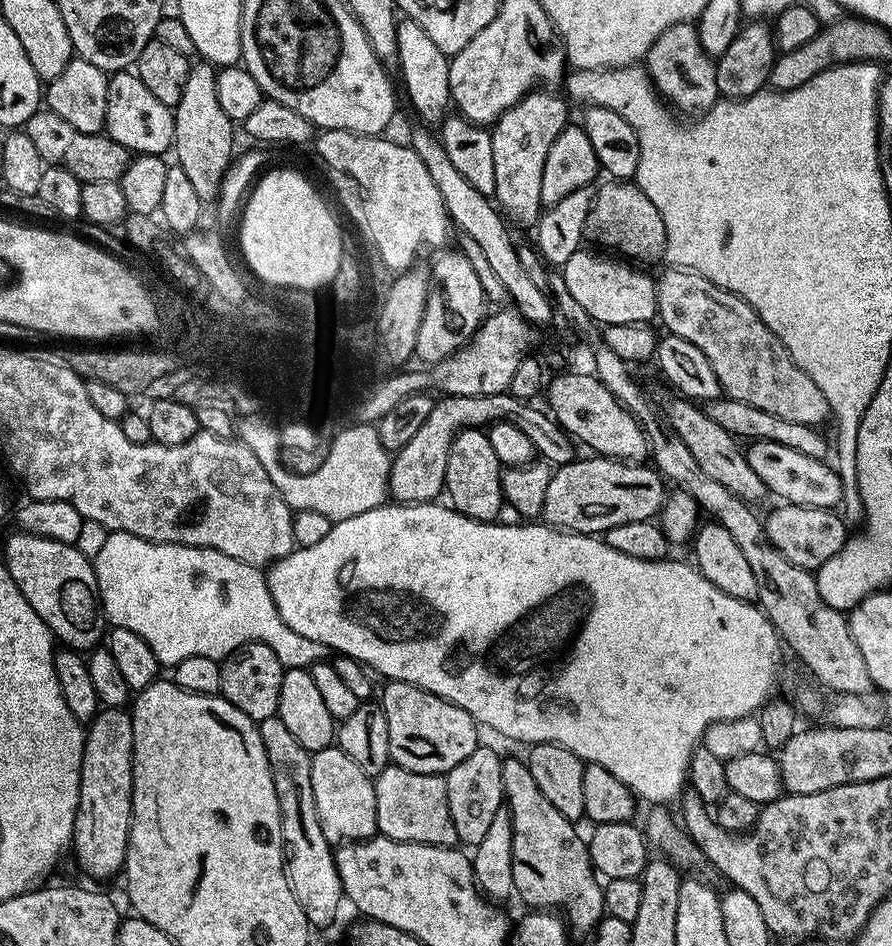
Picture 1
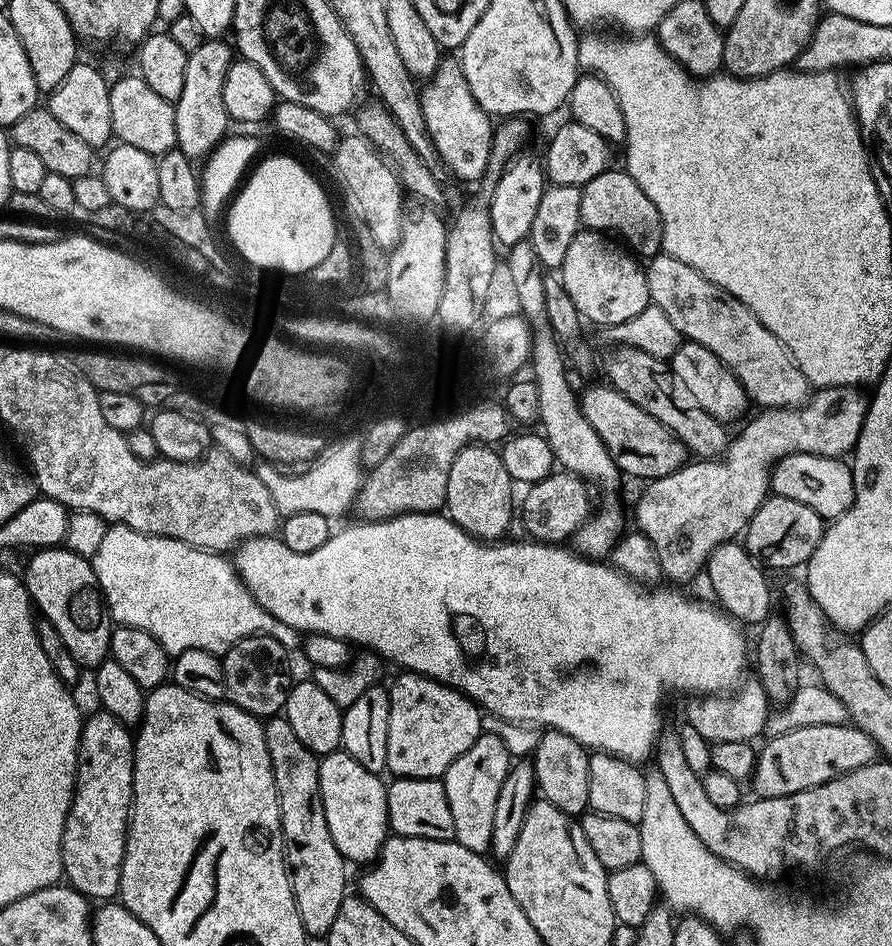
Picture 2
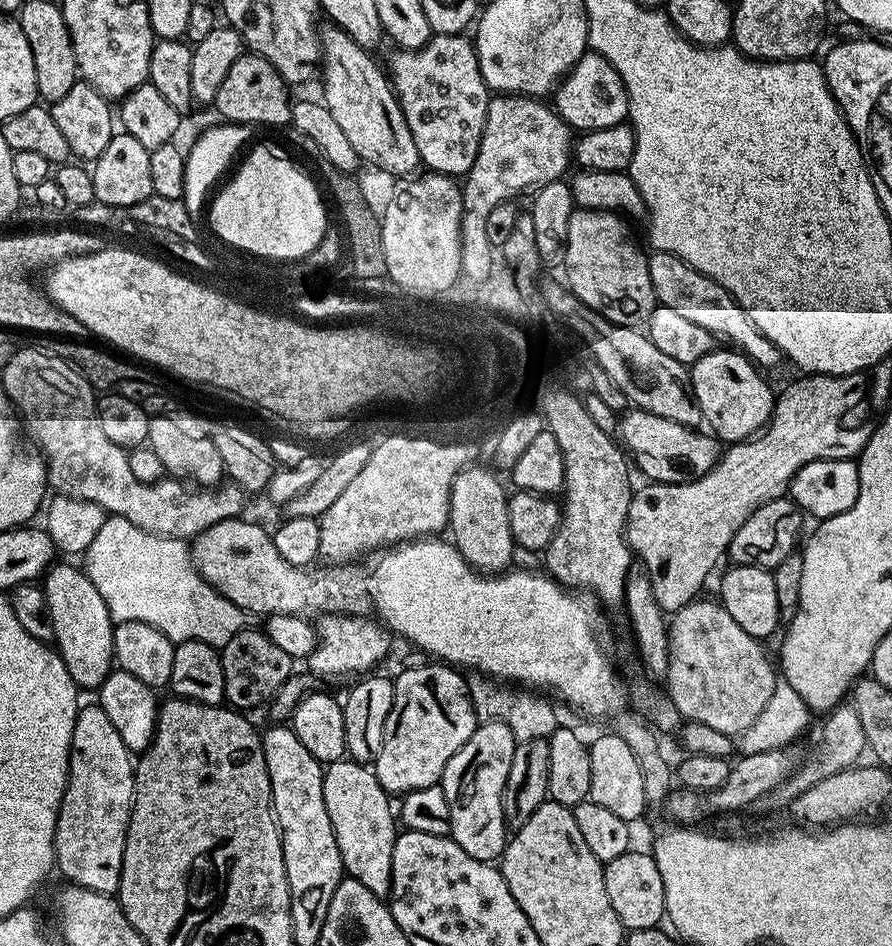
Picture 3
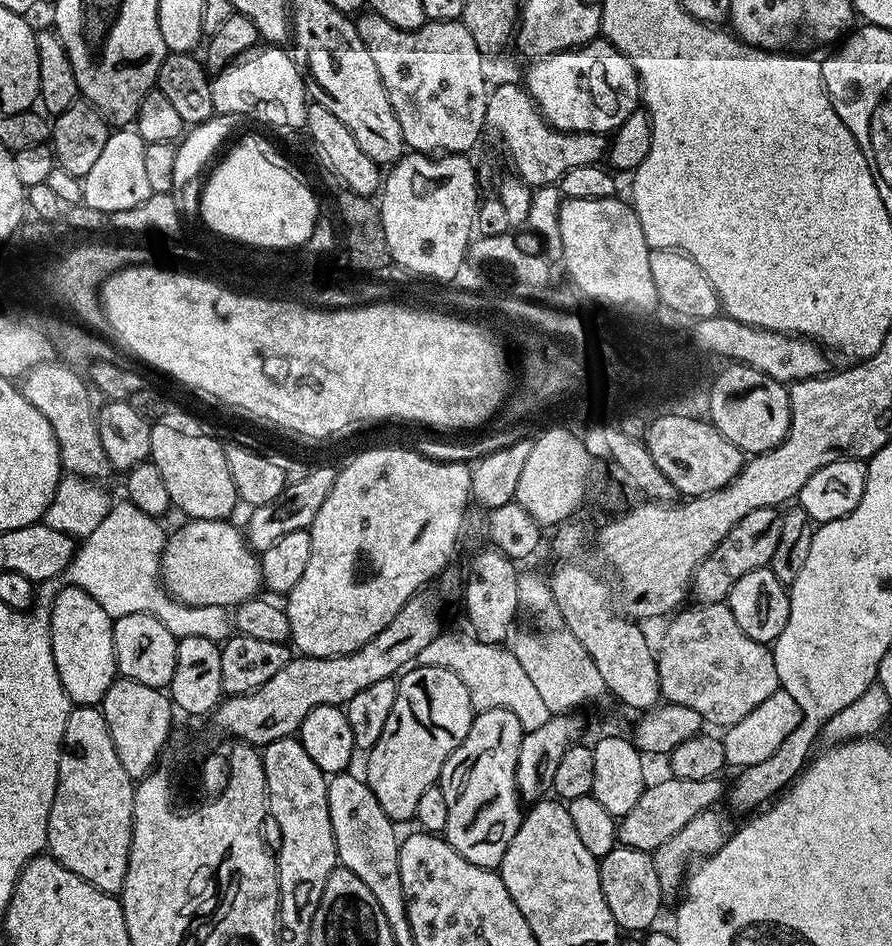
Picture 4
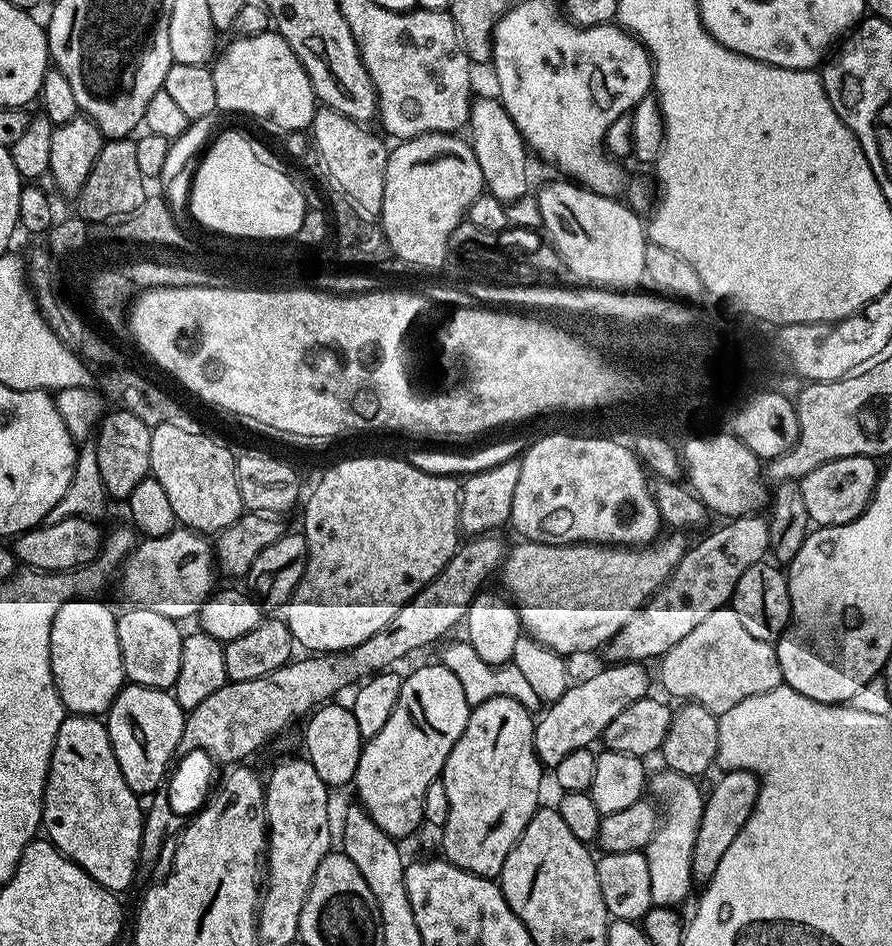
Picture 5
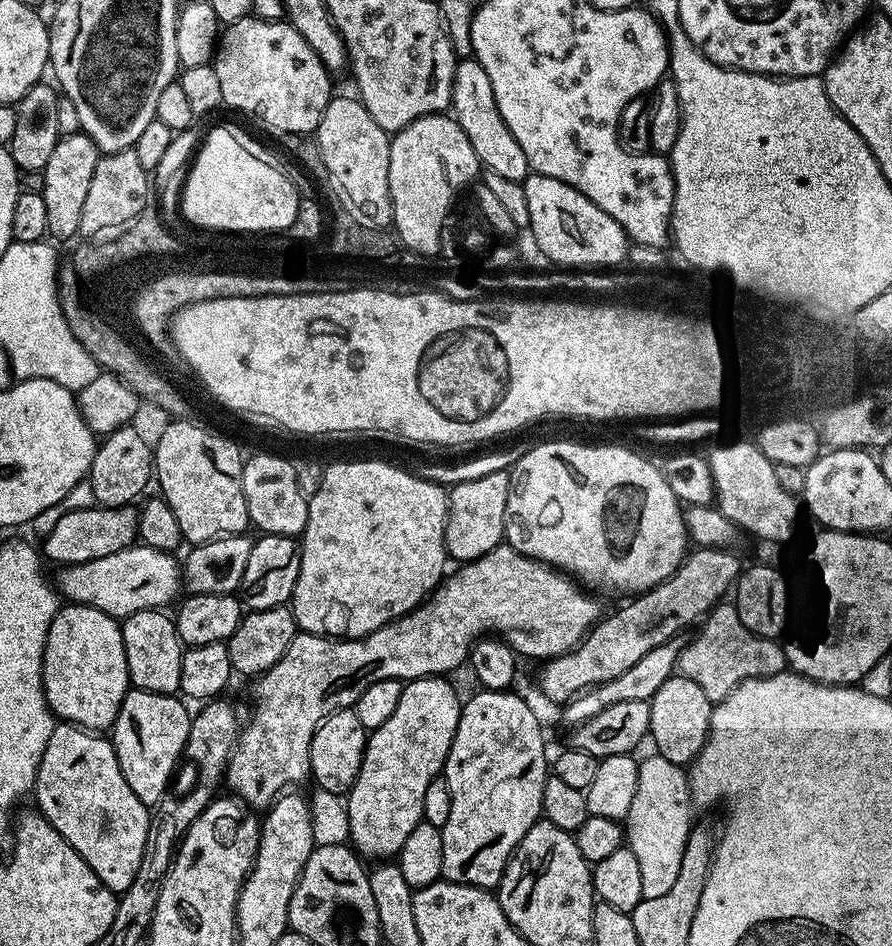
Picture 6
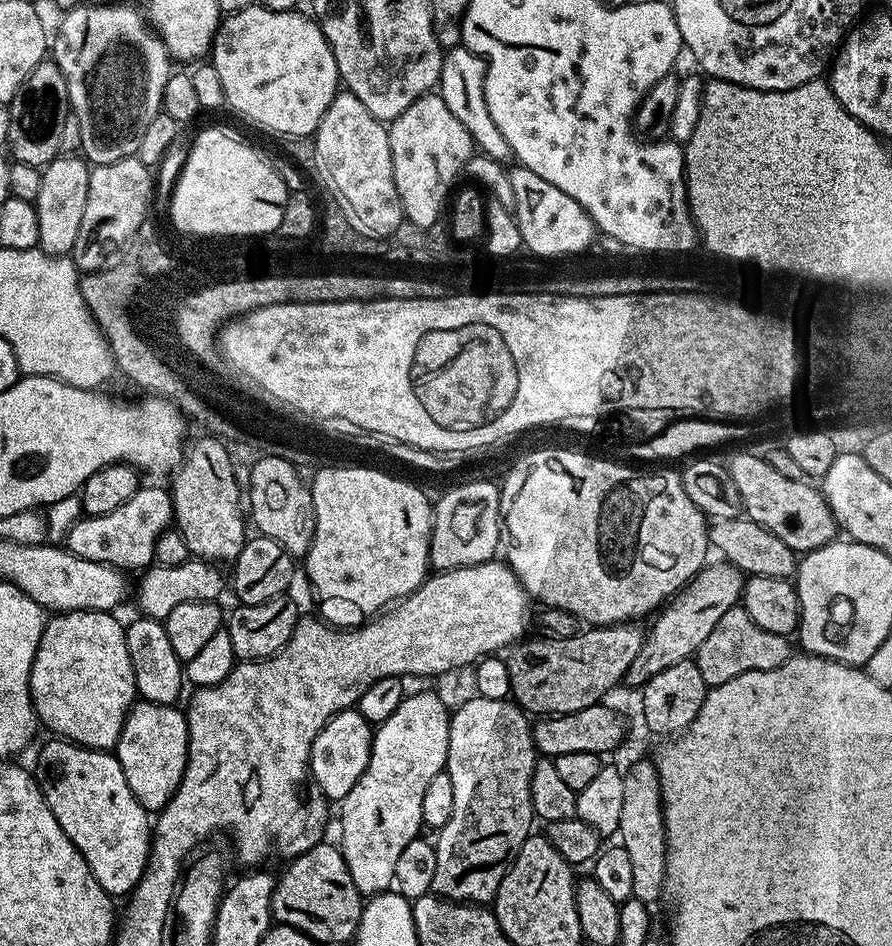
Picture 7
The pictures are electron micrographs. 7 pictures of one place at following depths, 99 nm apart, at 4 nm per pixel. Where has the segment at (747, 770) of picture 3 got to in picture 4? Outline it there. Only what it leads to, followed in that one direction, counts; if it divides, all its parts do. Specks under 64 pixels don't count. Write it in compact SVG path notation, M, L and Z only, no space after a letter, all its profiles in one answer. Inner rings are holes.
M669 775L667 779L657 784L649 783L642 798L638 798L638 803L630 809L630 814L619 817L618 840L623 847L655 854L662 842L670 842L690 818L702 814L707 808L716 808L719 800L723 801L726 796L726 784L714 776L691 780Z

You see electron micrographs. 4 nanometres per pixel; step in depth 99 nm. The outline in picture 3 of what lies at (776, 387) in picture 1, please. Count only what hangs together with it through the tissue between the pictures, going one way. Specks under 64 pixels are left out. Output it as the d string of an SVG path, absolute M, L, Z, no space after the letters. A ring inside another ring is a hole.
M653 251L648 256L648 269L654 294L661 305L682 314L687 321L702 326L717 341L734 346L735 351L744 353L760 370L772 368L782 360L782 354L774 346L774 342L770 342L770 338L766 338L762 330L754 326L745 308L721 284L714 282L697 268L692 268L681 256Z

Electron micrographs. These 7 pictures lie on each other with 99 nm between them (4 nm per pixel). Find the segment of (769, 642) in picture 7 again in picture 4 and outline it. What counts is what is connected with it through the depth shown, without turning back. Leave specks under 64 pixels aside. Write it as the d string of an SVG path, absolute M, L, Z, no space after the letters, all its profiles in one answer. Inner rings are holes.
M727 603L700 604L695 607L685 607L667 621L668 629L664 632L660 648L658 644L656 657L660 694L669 704L690 706L690 710L698 710L698 714L702 714L709 725L731 726L742 722L742 718L746 718L746 714L750 714L754 706L762 706L762 702L766 702L766 698L770 698L770 694L780 688L778 670L774 666L769 645L759 644L757 640L750 638L746 630L738 626Z

